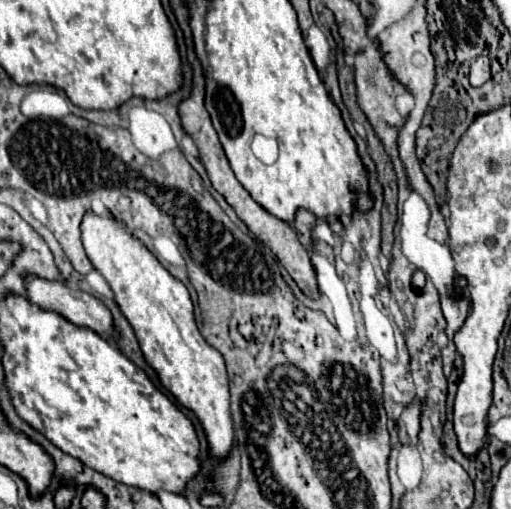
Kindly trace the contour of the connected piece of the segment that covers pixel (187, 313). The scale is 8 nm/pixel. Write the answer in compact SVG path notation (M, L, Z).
M88 211L82 219L80 231L88 259L110 285L114 301L132 325L146 361L158 371L162 385L184 407L198 415L208 437L210 453L224 457L234 439L226 367L222 355L206 343L196 327L194 305L188 289L158 263L154 253L148 251L118 217Z

